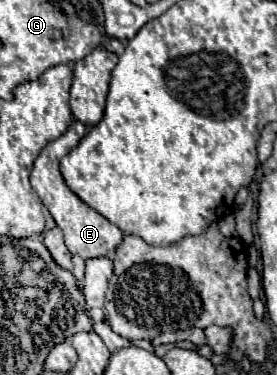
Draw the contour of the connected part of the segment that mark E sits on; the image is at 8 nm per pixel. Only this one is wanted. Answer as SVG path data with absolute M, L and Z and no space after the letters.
M72 120L72 124L68 126L68 130L58 138L52 140L44 146L44 150L40 152L40 156L36 158L32 172L30 172L30 184L34 188L34 192L40 196L40 200L44 202L44 206L50 210L52 218L56 220L58 228L64 232L64 240L66 246L72 254L86 258L96 258L96 256L108 256L116 250L116 246L122 242L122 232L118 226L114 226L112 222L108 222L102 214L98 214L94 208L90 208L86 202L82 202L64 182L62 174L60 174L60 158L64 154L68 154L72 148L78 146L80 138L86 134L86 126L78 120Z

